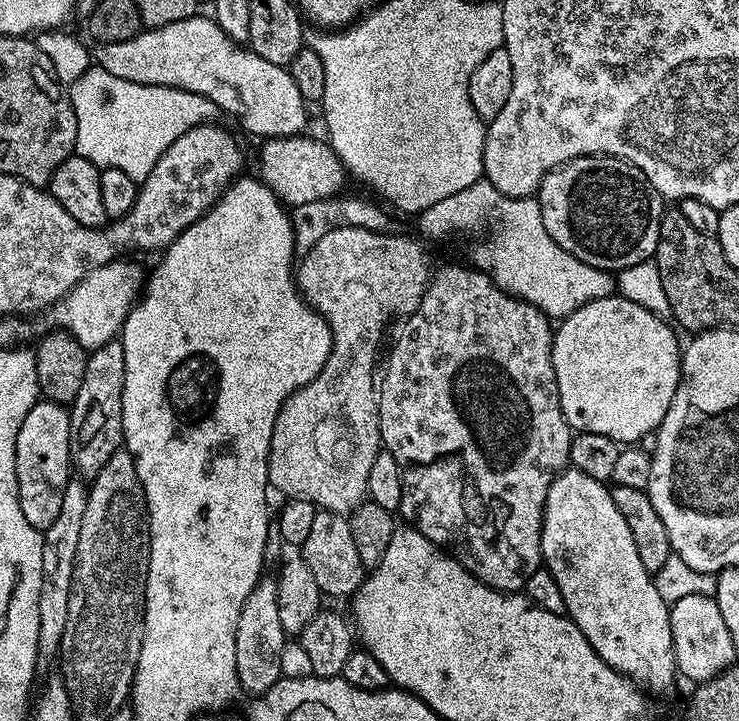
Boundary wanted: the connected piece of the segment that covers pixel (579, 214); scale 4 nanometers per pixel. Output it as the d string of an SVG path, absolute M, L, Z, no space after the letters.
M579 156L574 158L570 162L561 164L559 168L544 173L544 180L538 189L538 199L542 210L542 226L546 226L546 234L550 234L550 238L554 238L554 242L558 242L558 246L562 246L562 250L574 254L574 258L578 258L590 266L616 274L623 268L634 266L635 263L643 260L651 260L656 255L658 230L660 229L660 220L666 211L666 200L658 190L654 190L654 186L646 178L646 174L642 174L642 170L638 170L630 162L619 160L616 156Z

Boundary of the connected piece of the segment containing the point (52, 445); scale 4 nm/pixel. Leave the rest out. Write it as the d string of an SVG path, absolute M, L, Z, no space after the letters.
M41 399L22 421L22 430L18 430L16 443L18 502L30 526L43 530L54 523L54 518L58 518L58 510L62 510L62 494L66 494L71 468L69 409L52 400Z

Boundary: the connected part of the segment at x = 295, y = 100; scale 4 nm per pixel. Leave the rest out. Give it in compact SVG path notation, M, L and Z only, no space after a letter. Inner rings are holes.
M197 14L182 18L182 22L170 22L161 28L141 30L133 40L103 45L99 49L100 56L98 52L99 67L114 74L114 78L122 78L126 82L170 86L202 94L210 98L221 113L229 112L252 136L269 138L301 135L307 129L304 127L308 124L309 105L302 98L302 94L298 94L298 85L294 83L287 67L266 62L266 58L258 58L258 54L251 52L243 43L235 44L215 23L219 24L211 15Z

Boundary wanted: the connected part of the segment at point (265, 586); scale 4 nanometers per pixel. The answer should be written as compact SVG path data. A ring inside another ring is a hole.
M265 575L250 590L246 602L242 606L242 614L238 614L238 630L236 631L236 669L240 679L240 687L245 693L263 694L268 692L282 679L282 646L286 643L286 634L282 630L282 621L278 619L278 590L276 576Z

